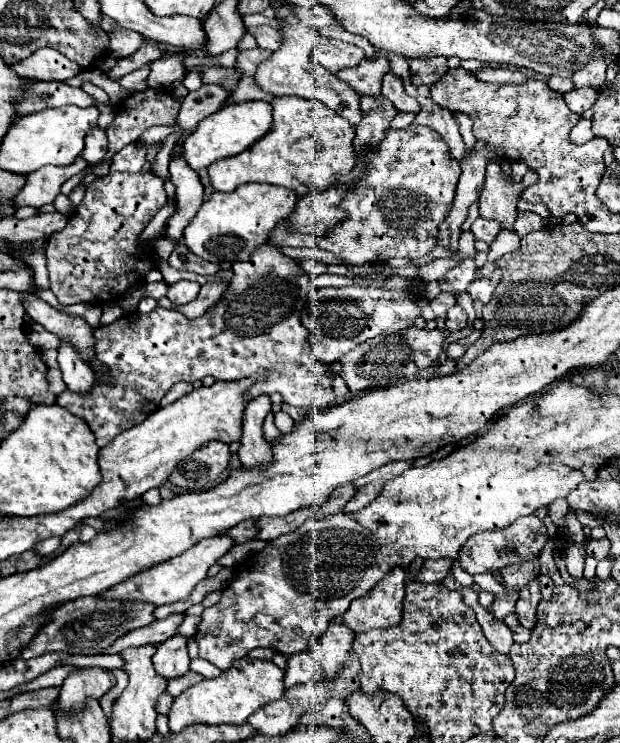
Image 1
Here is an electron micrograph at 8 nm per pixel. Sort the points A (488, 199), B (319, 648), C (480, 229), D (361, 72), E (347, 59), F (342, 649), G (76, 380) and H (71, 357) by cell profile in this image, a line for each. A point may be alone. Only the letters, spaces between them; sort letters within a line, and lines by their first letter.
A
B F
C
D
E
G H

